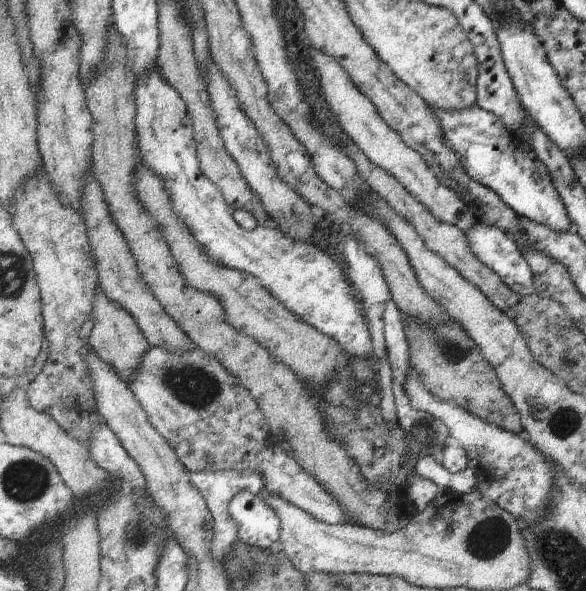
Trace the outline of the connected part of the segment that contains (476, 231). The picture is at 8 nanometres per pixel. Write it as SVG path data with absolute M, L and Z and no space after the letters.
M474 222L465 232L470 250L476 258L480 259L486 266L489 266L516 294L531 295L535 292L534 275L530 265L520 252L515 240L501 228L486 223Z

